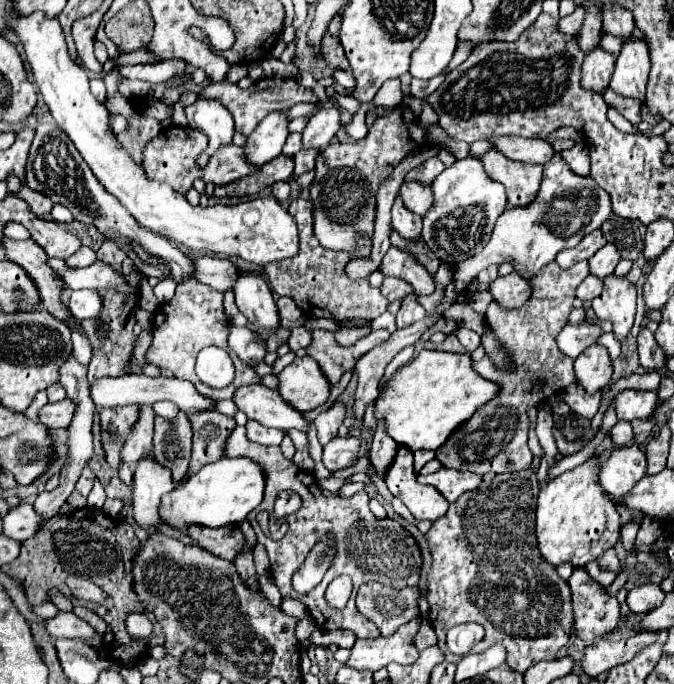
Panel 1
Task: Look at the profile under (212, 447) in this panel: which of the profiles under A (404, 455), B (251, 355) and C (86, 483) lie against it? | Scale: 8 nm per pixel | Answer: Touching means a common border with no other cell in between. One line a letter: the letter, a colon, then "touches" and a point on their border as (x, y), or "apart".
A: apart
B: apart
C: apart

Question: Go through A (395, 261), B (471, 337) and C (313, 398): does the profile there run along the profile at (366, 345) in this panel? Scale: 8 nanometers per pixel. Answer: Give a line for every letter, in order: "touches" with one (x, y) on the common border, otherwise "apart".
A: apart
B: apart
C: touches (320, 368)

